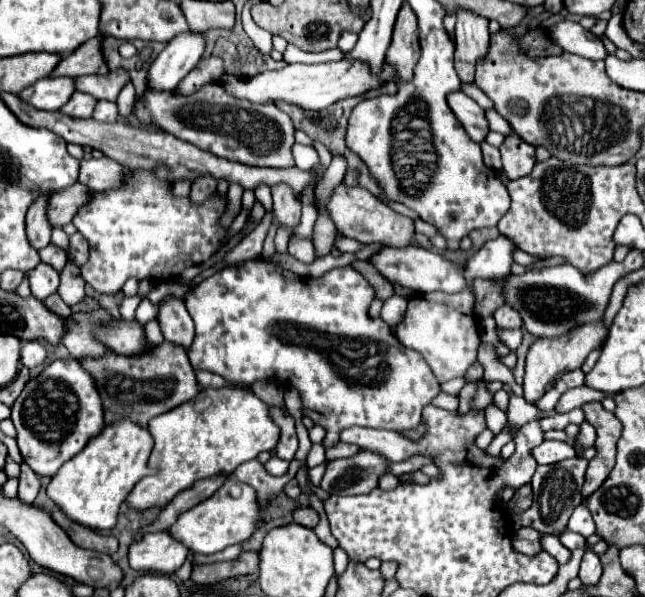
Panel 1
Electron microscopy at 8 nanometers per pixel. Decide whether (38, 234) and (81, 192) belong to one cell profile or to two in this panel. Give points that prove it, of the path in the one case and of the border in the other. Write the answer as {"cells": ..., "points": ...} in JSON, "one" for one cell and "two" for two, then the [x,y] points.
{"cells":"two","points":[[50,196],[50,200],[48,200],[48,205],[46,208],[46,214],[47,219],[50,221],[52,228]]}

